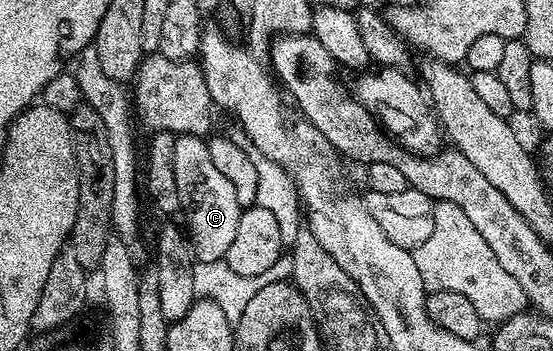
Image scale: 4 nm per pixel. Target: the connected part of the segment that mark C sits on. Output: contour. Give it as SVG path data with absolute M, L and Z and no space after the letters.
M177 135L173 154L173 170L180 193L181 211L186 218L184 228L195 259L214 262L225 259L237 231L241 208L228 178L212 163L209 143L201 136Z

